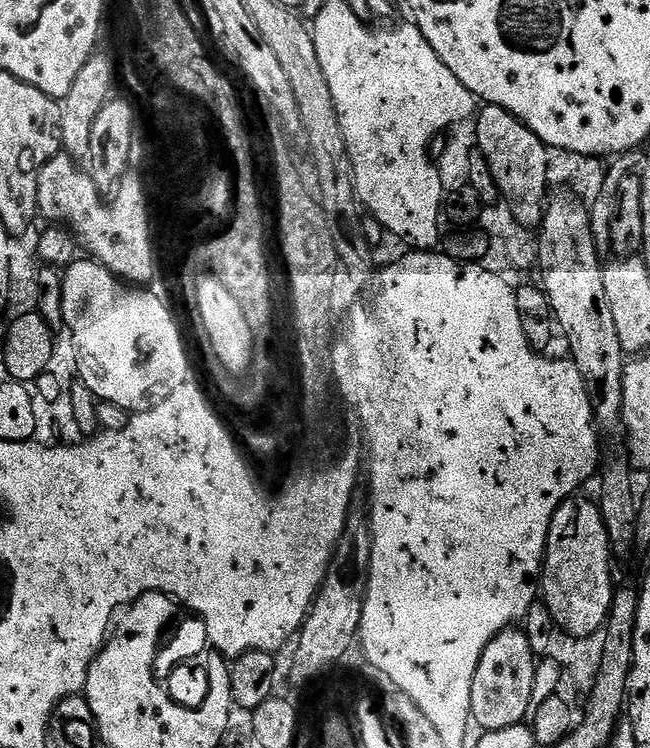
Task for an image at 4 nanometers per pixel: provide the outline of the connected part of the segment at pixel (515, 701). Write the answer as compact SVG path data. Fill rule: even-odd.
M515 627L499 632L482 650L478 670L470 690L472 720L484 732L506 730L515 724L525 723L527 707L534 689L534 678L538 657L530 648L527 634Z

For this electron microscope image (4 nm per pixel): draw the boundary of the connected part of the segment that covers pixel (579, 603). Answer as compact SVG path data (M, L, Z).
M582 496L569 497L551 519L540 575L542 600L559 629L582 638L605 627L614 600L610 562L609 535L599 505Z

